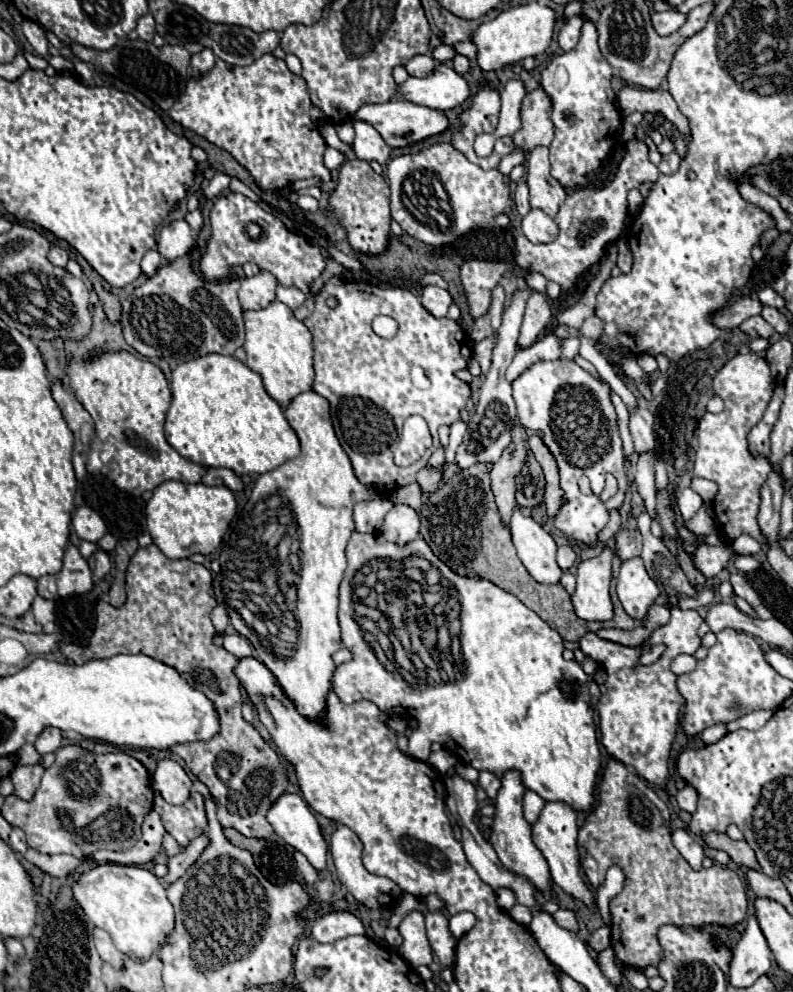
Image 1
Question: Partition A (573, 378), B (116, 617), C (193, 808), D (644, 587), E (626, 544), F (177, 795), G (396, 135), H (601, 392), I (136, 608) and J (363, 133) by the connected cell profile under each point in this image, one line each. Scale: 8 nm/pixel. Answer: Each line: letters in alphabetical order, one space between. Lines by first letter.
A H
B I
C
D
E
F
G
J

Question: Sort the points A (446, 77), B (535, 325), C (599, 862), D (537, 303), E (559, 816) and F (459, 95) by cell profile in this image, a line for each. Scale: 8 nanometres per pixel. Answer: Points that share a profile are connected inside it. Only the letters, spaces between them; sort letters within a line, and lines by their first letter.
A F
B D
C
E

